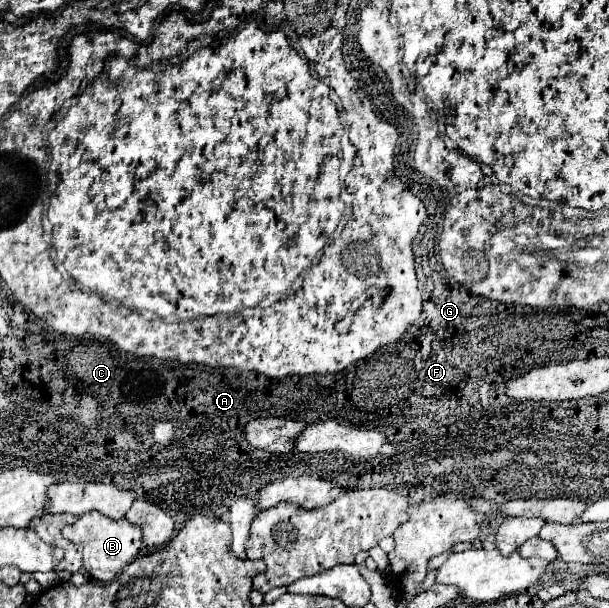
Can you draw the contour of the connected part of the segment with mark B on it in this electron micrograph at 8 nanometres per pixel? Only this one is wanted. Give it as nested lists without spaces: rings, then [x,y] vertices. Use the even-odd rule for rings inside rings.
[[[89,512],[81,516],[73,526],[63,528],[63,536],[75,544],[83,546],[83,568],[95,582],[111,582],[117,574],[133,562],[141,550],[141,528],[131,526],[125,518],[111,520],[99,512]]]

